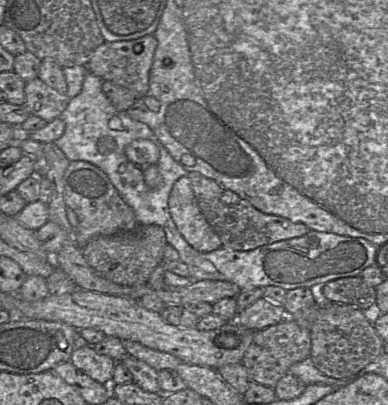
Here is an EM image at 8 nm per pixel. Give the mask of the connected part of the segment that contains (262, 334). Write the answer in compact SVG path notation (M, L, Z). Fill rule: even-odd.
M286 317L275 325L254 331L252 343L246 350L242 363L247 368L251 382L274 388L294 363L303 361L310 355L310 329Z

